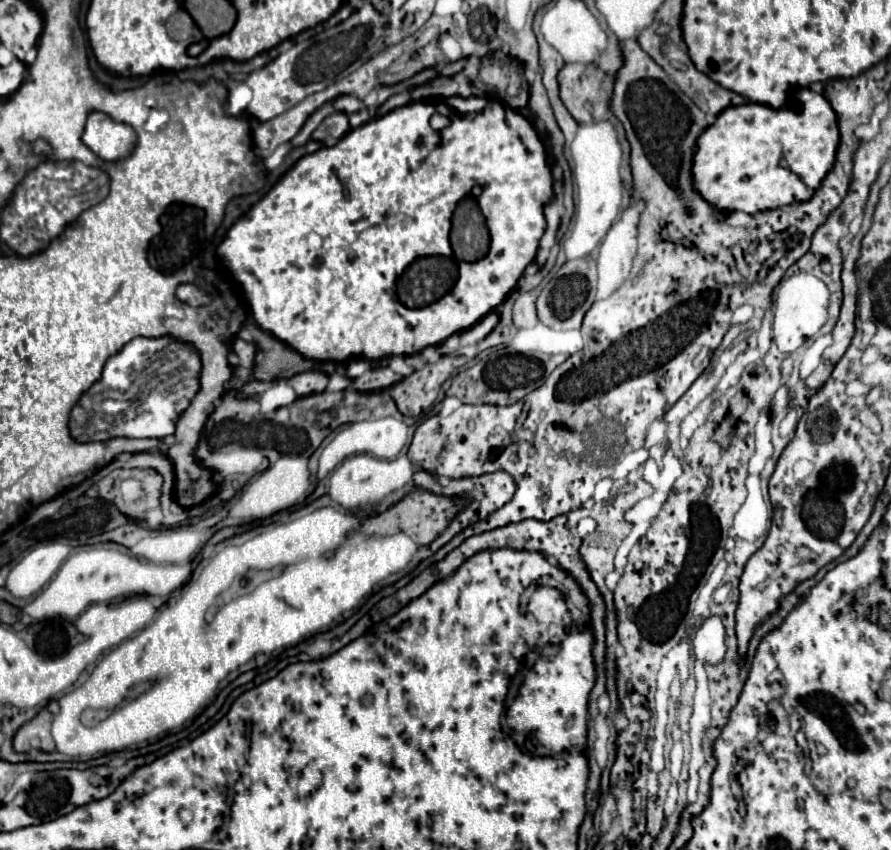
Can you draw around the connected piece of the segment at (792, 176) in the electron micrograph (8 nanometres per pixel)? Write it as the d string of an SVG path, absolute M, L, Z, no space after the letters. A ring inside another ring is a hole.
M810 88L796 90L790 102L778 110L752 102L732 106L722 110L716 122L700 134L700 140L696 140L692 182L696 184L696 192L700 192L700 196L704 196L704 200L718 212L742 210L748 214L756 214L760 210L782 208L796 200L804 202L810 200L822 178L832 170L838 140L838 124L832 106L822 94Z

